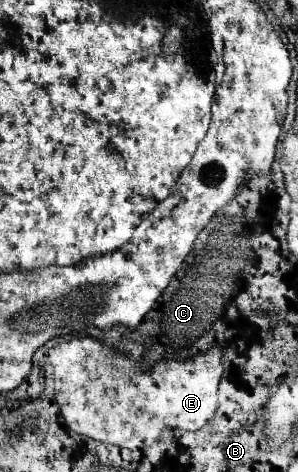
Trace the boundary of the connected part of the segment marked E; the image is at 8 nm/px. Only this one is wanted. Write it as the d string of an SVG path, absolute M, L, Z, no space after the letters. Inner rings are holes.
M74 338L70 342L60 342L50 352L50 362L54 366L56 400L66 426L78 434L120 448L148 448L156 442L156 438L130 438L130 426L136 426L136 430L144 434L150 432L150 436L160 434L164 428L202 428L214 416L218 406L218 382L222 378L222 350L218 346L188 360L160 360L150 372L142 372L140 364L116 356L116 352L108 350L98 340Z

